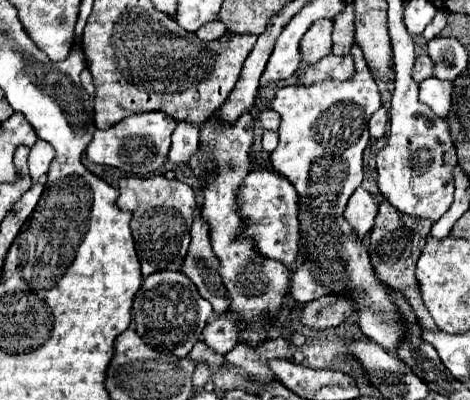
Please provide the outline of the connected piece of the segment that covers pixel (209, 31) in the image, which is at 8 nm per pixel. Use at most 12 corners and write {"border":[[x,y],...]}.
{"border":[[219,21],[201,27],[197,37],[217,39],[227,33]]}

